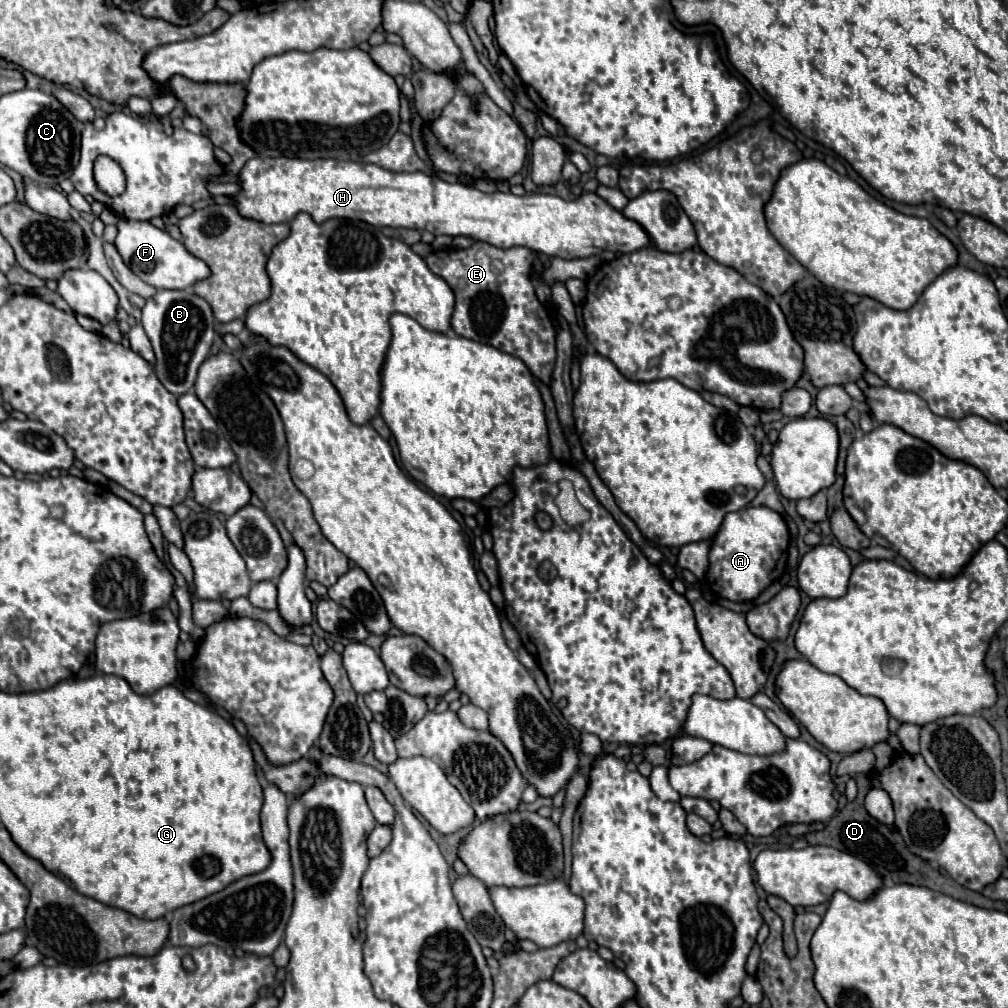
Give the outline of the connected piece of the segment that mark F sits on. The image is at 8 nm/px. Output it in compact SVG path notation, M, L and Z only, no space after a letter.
M123 220L117 222L117 238L115 248L121 254L123 262L147 284L155 288L169 288L169 290L181 290L191 288L197 280L203 280L209 276L209 268L203 260L191 256L187 248L171 238L165 230L159 230L151 226L149 222L135 222L135 220Z

